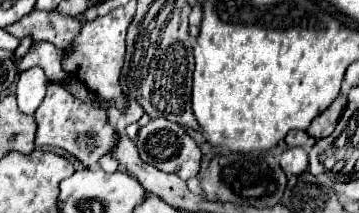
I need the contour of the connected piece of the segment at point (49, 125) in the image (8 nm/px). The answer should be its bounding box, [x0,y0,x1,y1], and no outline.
[35,82,119,168]

